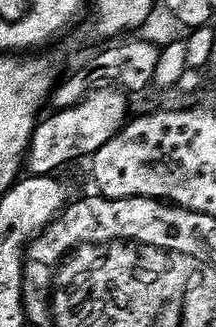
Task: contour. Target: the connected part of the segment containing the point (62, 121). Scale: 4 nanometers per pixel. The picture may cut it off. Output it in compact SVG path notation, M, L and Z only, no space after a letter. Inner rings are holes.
M101 85L92 88L76 105L48 112L36 121L35 130L31 133L25 154L26 172L31 175L51 175L59 171L55 169L78 157L90 158L91 154L98 151L106 141L113 139L123 128L128 116L127 97L128 94L122 89L113 85Z

